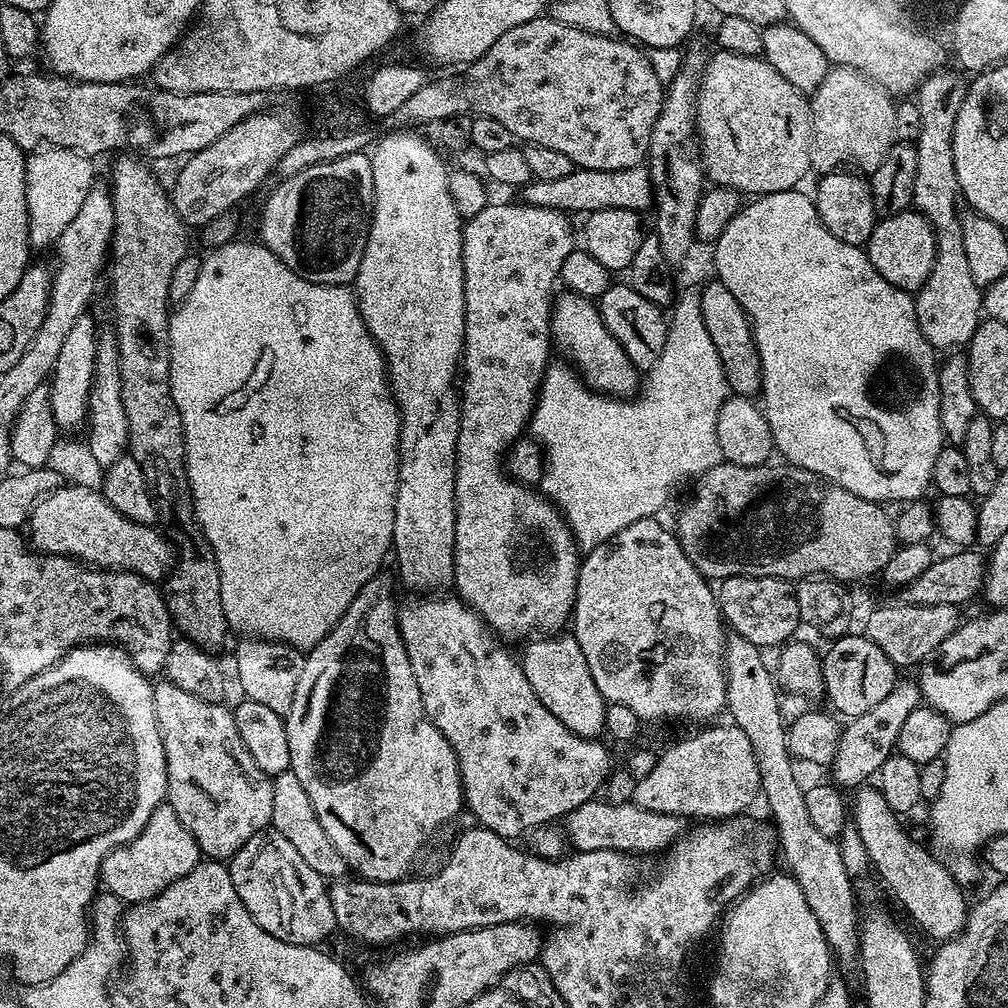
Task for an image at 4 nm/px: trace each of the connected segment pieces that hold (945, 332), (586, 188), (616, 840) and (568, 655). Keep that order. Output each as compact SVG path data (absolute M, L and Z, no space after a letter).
M937 70L927 76L914 96L922 114L922 130L914 145L918 170L914 174L912 203L915 211L928 219L932 233L936 236L936 257L930 278L926 278L914 299L918 326L926 342L930 342L932 349L940 354L967 346L982 319L982 288L974 282L974 277L970 275L970 265L966 263L960 225L962 197L958 174L954 170L954 122L960 118L968 84L959 76L959 71L948 71Z
M573 167L566 178L549 180L533 179L519 189L519 199L530 206L539 208L557 208L559 212L597 212L598 210L630 210L647 213L653 207L652 180L648 177L647 167L627 168L626 170L590 170Z
M593 798L575 808L573 812L569 812L563 821L562 828L565 828L563 831L566 833L567 843L578 852L614 850L641 854L640 852L656 852L659 848L667 849L673 841L684 835L686 831L684 824L686 820L683 816L658 814L634 802L609 804L603 798Z
M544 634L528 640L522 655L526 682L530 682L538 702L542 702L566 730L587 740L596 740L605 735L608 704L594 682L594 674L590 674L590 666L586 666L586 654L582 654L582 646L578 646L575 635L562 635Z

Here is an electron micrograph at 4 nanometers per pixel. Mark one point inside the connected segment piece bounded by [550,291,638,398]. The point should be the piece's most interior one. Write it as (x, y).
(577, 328)

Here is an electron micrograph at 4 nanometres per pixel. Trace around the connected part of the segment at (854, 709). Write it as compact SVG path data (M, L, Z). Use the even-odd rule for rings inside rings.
M849 634L831 641L829 648L832 649L828 653L825 651L822 656L826 700L844 718L866 714L866 710L878 706L878 702L882 702L882 698L886 698L886 694L890 694L898 683L897 665L892 664L890 658L886 658L886 654L882 654L882 650L878 650L878 646L874 646L867 635L859 635Z

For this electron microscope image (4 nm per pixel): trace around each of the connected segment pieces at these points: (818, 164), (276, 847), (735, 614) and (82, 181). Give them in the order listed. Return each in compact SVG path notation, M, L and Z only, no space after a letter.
M829 67L826 78L811 93L811 171L816 174L855 170L870 174L882 166L886 154L897 143L894 134L896 104L880 85L852 68Z
M275 830L254 834L254 838L227 861L227 866L242 906L246 906L252 920L258 922L266 934L274 934L274 938L282 942L320 946L331 932L337 931L325 877L310 870L309 864L282 834Z
M731 576L719 581L718 599L720 614L724 617L727 627L732 629L735 635L746 638L746 642L754 642L758 649L769 650L768 648L776 647L779 649L789 643L797 635L796 628L801 627L796 594L789 581L779 580L773 576Z
M46 148L25 159L28 243L33 249L55 245L62 230L74 222L78 210L82 210L82 202L86 202L86 194L94 186L92 164L89 157L68 148Z

